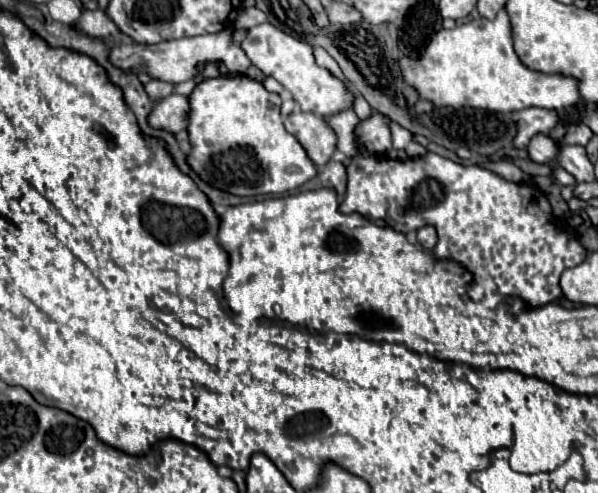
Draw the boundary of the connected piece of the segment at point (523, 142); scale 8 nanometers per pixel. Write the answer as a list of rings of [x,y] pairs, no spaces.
[[[526,108],[520,112],[512,112],[512,120],[516,120],[518,134],[514,138],[514,146],[526,148],[530,138],[538,132],[548,134],[558,124],[556,110],[544,110],[544,108]]]

